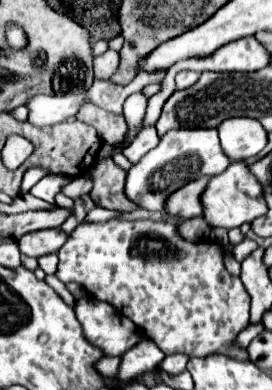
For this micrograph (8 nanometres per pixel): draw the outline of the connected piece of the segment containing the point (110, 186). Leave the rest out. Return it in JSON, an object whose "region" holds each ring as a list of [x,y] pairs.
{"region":[[[98,158],[92,168],[92,176],[94,176],[94,190],[90,196],[96,202],[96,206],[116,212],[130,212],[136,208],[132,200],[124,196],[126,172],[118,168],[112,162],[112,158]]]}

